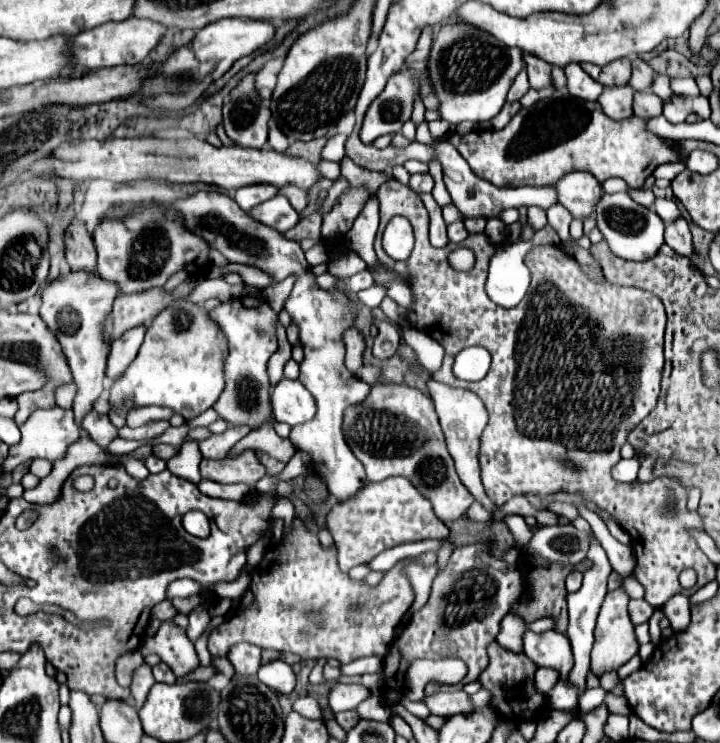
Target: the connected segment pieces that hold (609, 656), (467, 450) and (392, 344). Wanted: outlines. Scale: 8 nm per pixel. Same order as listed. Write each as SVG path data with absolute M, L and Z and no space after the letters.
M623 588L607 592L607 596L603 600L603 606L601 606L599 618L597 618L597 626L595 626L595 646L591 650L591 670L597 676L601 676L603 672L609 672L609 670L617 670L619 666L623 666L627 660L631 660L639 652L639 644L635 638L635 626L627 612L627 602L629 602L629 596Z
M427 380L427 388L429 394L435 402L435 410L439 416L439 422L443 426L445 438L447 438L447 446L449 446L449 454L455 460L455 468L459 472L459 478L463 480L463 484L469 488L469 492L475 496L475 500L483 502L483 506L487 510L495 510L495 504L491 504L491 500L485 496L483 484L479 480L479 440L481 440L481 432L487 424L487 410L481 402L481 398L475 392L463 390L463 388L451 388L447 384L435 382L435 380Z
M373 320L373 324L379 328L379 334L377 334L375 344L373 344L373 354L375 354L375 358L385 360L397 352L401 338L399 338L399 332L389 322Z

